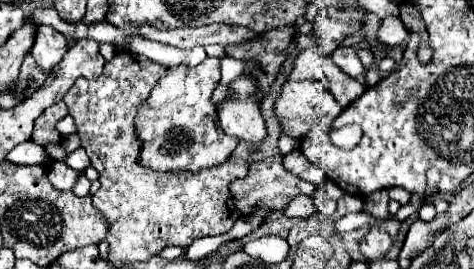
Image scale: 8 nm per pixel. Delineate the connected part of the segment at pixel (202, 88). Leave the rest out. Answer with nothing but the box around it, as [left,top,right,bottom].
[138,59,236,171]

